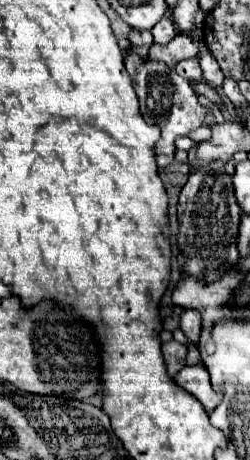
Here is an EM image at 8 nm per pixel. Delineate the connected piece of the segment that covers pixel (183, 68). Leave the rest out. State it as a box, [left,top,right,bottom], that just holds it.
[175,41,207,79]

